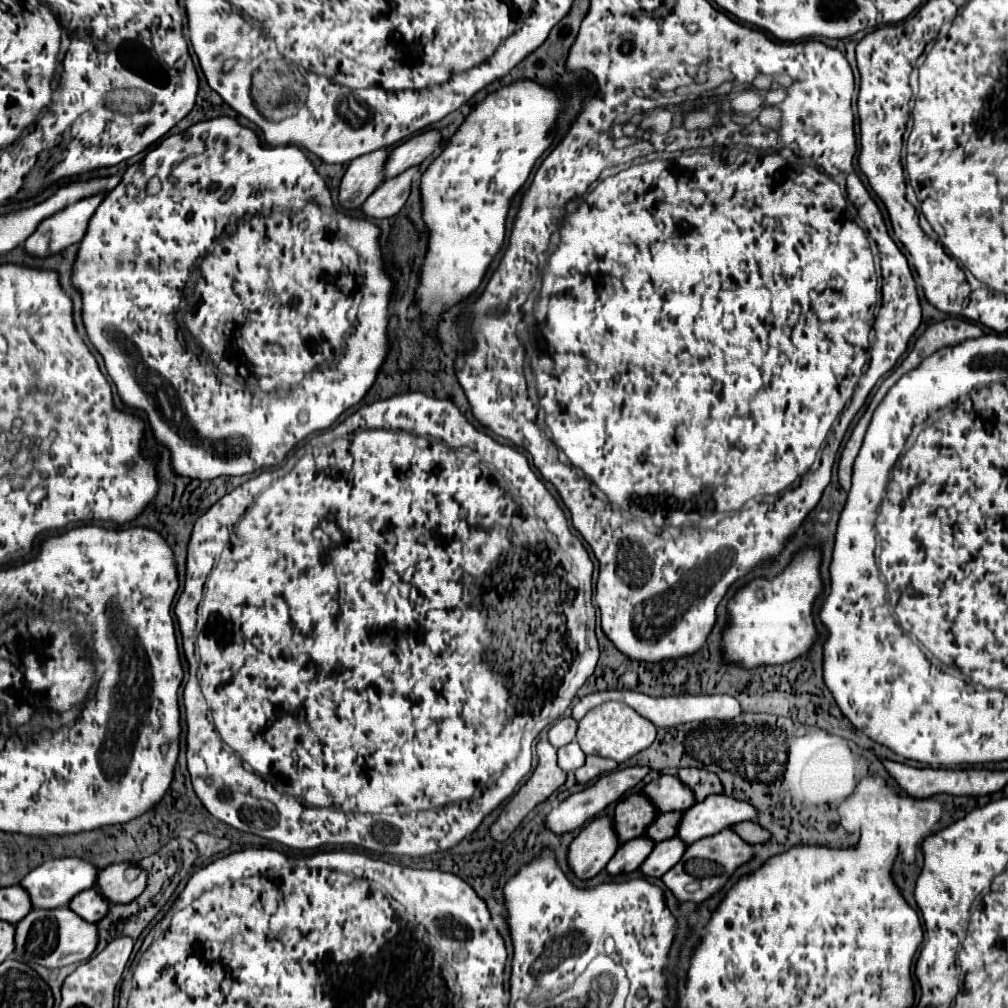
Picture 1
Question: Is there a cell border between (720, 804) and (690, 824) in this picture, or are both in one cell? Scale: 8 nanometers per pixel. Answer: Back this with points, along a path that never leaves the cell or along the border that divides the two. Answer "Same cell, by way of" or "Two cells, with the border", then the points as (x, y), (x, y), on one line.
Same cell, by way of (696, 822)

